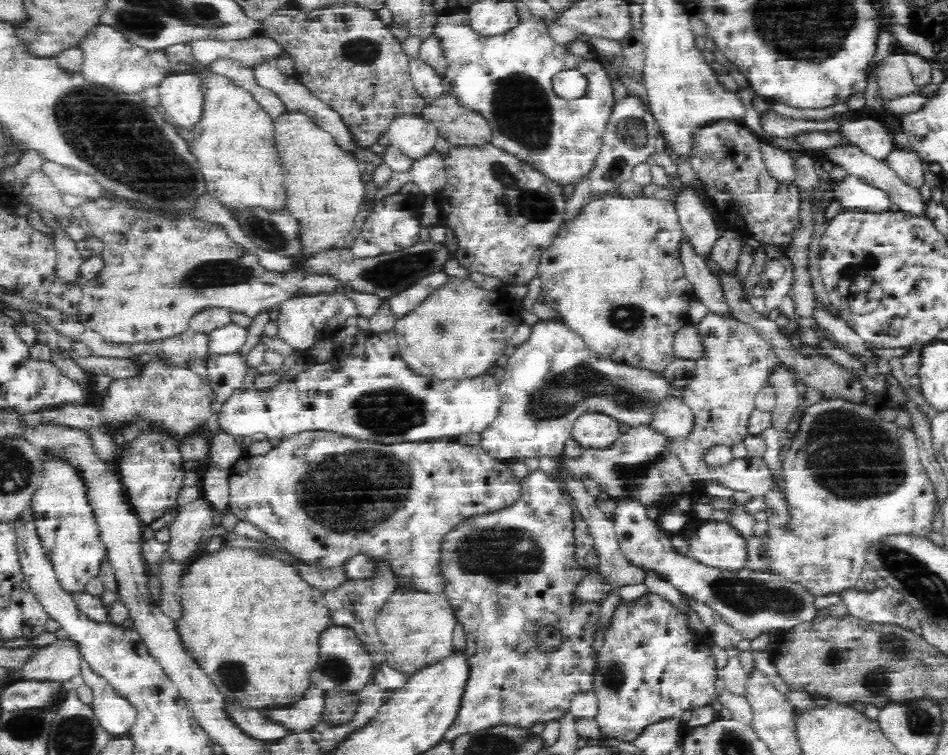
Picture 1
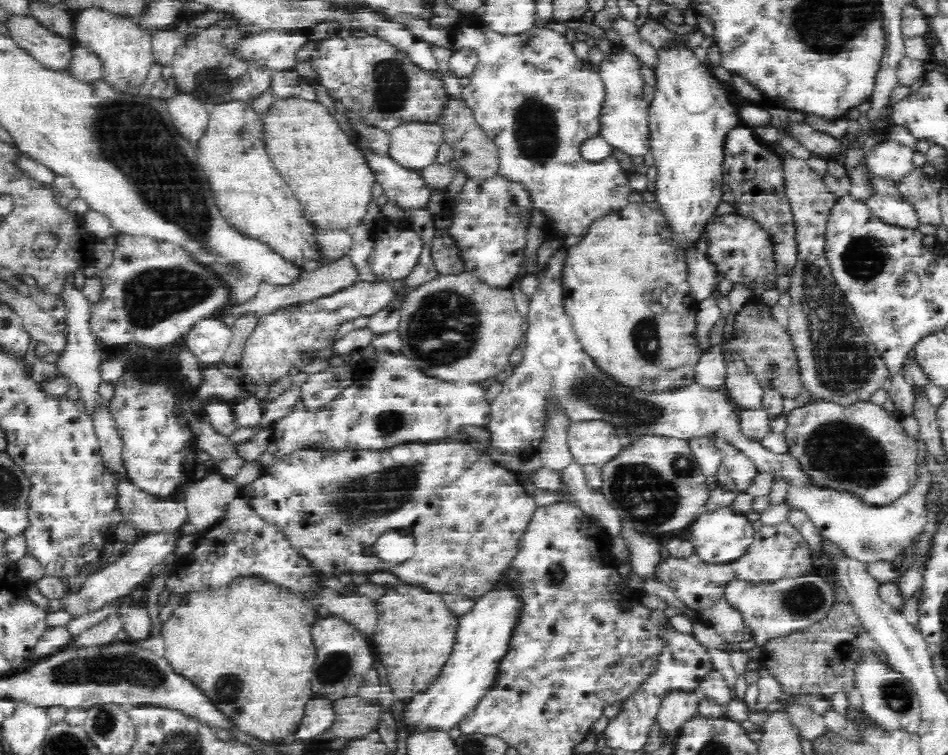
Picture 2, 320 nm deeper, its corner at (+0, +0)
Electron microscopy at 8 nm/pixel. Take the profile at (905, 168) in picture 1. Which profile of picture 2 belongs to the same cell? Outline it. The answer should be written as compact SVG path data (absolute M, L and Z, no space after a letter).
M884 137L867 158L867 165L872 173L898 183L914 168L912 156L914 149Z

